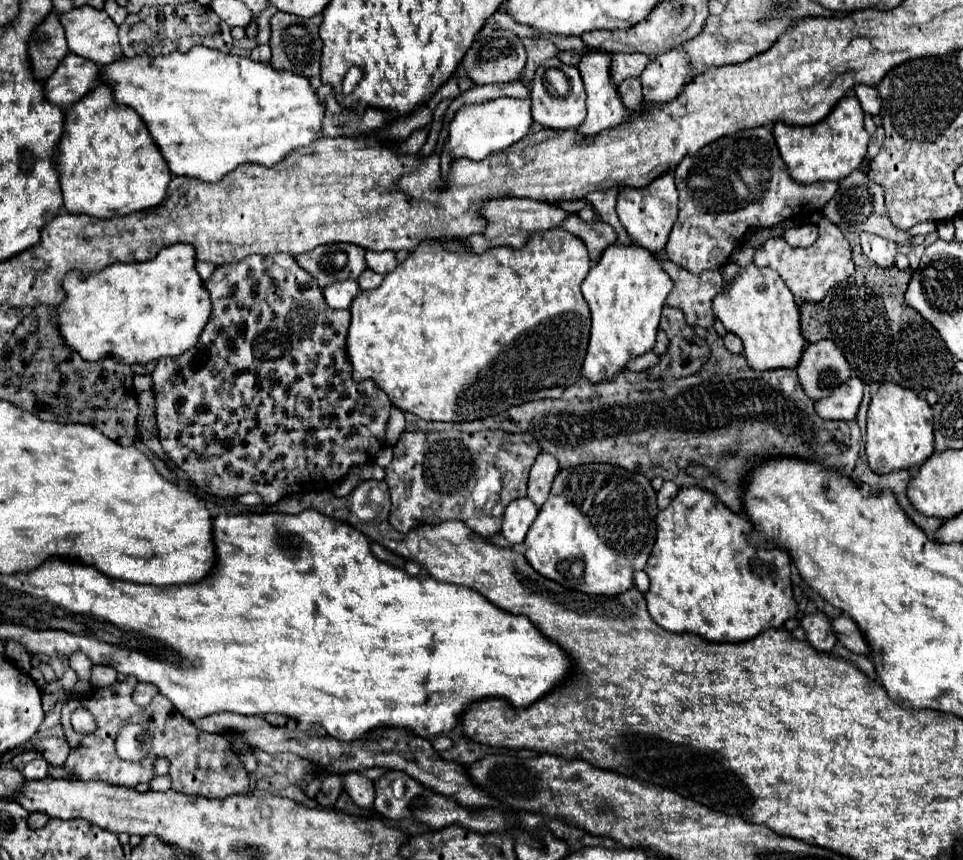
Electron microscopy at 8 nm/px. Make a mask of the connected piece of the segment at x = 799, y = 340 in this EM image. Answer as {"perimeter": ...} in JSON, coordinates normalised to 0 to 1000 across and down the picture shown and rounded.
{"perimeter":[[[777,308],[762,324],[756,338],[748,338],[739,352],[744,371],[750,373],[754,385],[764,387],[773,399],[773,415],[783,431],[825,429],[837,403],[831,385],[831,364],[825,343],[816,329],[802,313]]]}

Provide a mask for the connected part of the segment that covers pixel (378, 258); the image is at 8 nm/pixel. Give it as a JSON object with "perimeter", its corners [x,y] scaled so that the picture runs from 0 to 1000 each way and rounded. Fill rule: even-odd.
{"perimeter":[[[380,292],[380,306],[386,315],[390,317],[405,317],[411,313],[411,299],[409,299],[409,292]]]}

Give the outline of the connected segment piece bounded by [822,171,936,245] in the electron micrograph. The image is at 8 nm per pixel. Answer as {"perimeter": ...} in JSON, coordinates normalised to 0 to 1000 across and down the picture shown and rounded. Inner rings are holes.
{"perimeter":[[[885,199],[879,208],[872,210],[872,217],[868,222],[868,227],[860,234],[860,238],[854,243],[854,250],[858,255],[862,255],[866,262],[879,266],[879,269],[887,269],[887,271],[895,271],[895,269],[901,269],[901,271],[908,271],[908,273],[914,273],[914,276],[920,276],[924,280],[928,280],[930,285],[943,285],[943,280],[951,273],[964,273],[972,266],[972,259],[970,257],[957,257],[957,259],[951,259],[947,266],[943,269],[937,269],[933,266],[930,262],[926,262],[926,257],[922,255],[920,250],[920,241],[918,241],[918,222],[912,213],[903,210],[899,201],[895,199]]]}

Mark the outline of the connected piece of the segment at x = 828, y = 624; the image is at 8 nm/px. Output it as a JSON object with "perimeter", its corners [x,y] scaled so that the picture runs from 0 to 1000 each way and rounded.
{"perimeter":[[[847,710],[843,715],[835,715],[835,720],[831,722],[839,745],[843,748],[843,752],[847,752],[847,757],[856,757],[862,759],[862,755],[870,748],[870,741],[864,731],[864,722],[860,720],[858,713]]]}

